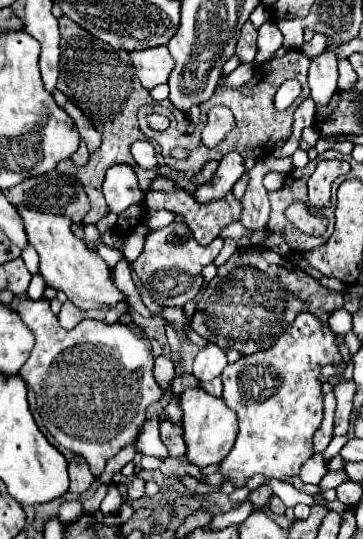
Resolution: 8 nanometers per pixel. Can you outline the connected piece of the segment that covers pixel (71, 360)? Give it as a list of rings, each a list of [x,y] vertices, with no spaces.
[[[29,299],[17,313],[35,335],[31,357],[19,375],[35,391],[45,429],[59,445],[83,457],[95,477],[101,477],[105,463],[137,437],[147,407],[163,395],[153,377],[151,341],[133,323],[107,325],[85,319],[75,331],[67,331],[49,309],[49,299]]]

